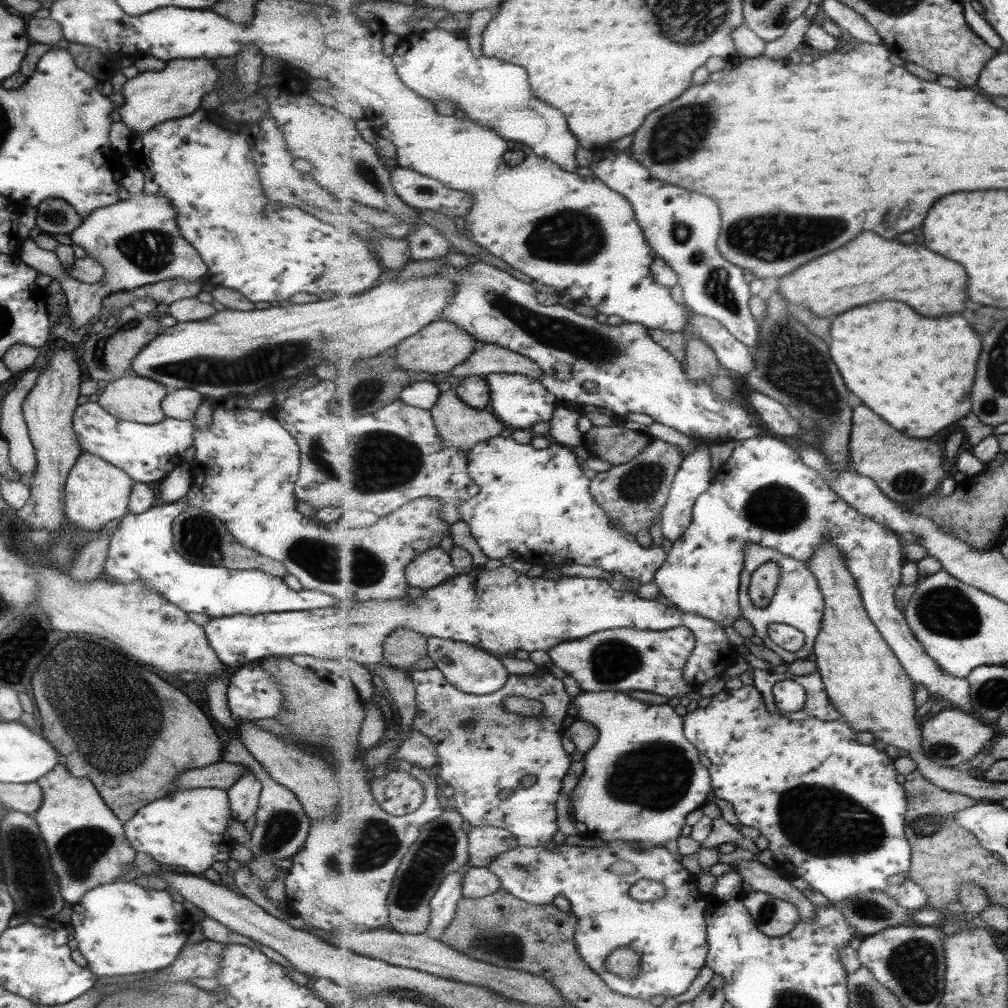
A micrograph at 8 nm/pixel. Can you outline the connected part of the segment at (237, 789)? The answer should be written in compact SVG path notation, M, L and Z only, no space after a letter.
M245 769L233 784L226 788L226 795L231 809L231 817L240 823L254 815L258 805L261 782L249 769Z

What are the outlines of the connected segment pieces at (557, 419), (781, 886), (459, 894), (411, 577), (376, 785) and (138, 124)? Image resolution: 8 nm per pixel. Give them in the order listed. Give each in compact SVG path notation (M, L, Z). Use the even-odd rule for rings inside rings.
M561 406L554 412L554 417L550 420L550 434L557 444L566 447L576 448L584 443L585 438L579 435L577 426L579 426L581 414Z
M741 860L733 864L737 868L738 873L745 881L748 889L755 889L767 894L775 895L785 902L791 902L797 906L801 922L811 922L817 916L818 907L807 900L807 896L792 886L790 880L785 880L782 876L775 872L775 868L767 868L756 860Z
M467 864L459 872L449 874L430 900L431 922L426 934L434 939L440 940L457 915L459 902L464 897L463 877L469 868L471 865Z
M438 546L419 553L418 557L415 557L413 562L410 562L406 568L408 583L412 586L418 586L424 590L443 584L443 582L454 577L459 572L459 568L454 565L450 551L443 551Z
M391 771L370 780L370 792L393 816L415 812L425 800L423 783L410 772Z
M210 59L166 61L166 65L160 71L138 73L125 81L121 92L124 103L119 106L120 121L129 129L131 138L149 130L155 123L189 116L200 108L201 98L212 90L217 80L219 71Z

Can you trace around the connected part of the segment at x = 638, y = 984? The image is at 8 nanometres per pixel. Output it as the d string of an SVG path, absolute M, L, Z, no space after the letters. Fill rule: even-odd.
M623 840L601 844L603 846L597 848L556 846L555 850L546 846L518 847L499 855L487 868L499 878L503 889L531 904L551 905L559 896L569 898L571 910L580 920L575 937L579 952L611 990L647 1001L659 994L672 998L685 994L706 966L710 952L706 923L708 896L699 892L696 878L689 874L689 870L673 854L669 854L665 846ZM643 879L663 884L668 894L652 902L635 900L630 895L630 888ZM618 948L632 948L640 954L641 972L637 978L623 980L621 976L609 972L608 958Z

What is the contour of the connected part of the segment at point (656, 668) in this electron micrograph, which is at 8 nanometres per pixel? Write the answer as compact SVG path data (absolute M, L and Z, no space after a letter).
M631 627L602 630L585 638L563 641L548 654L554 666L570 675L581 691L644 690L661 696L685 696L694 686L684 677L686 662L696 648L691 629L652 631Z

